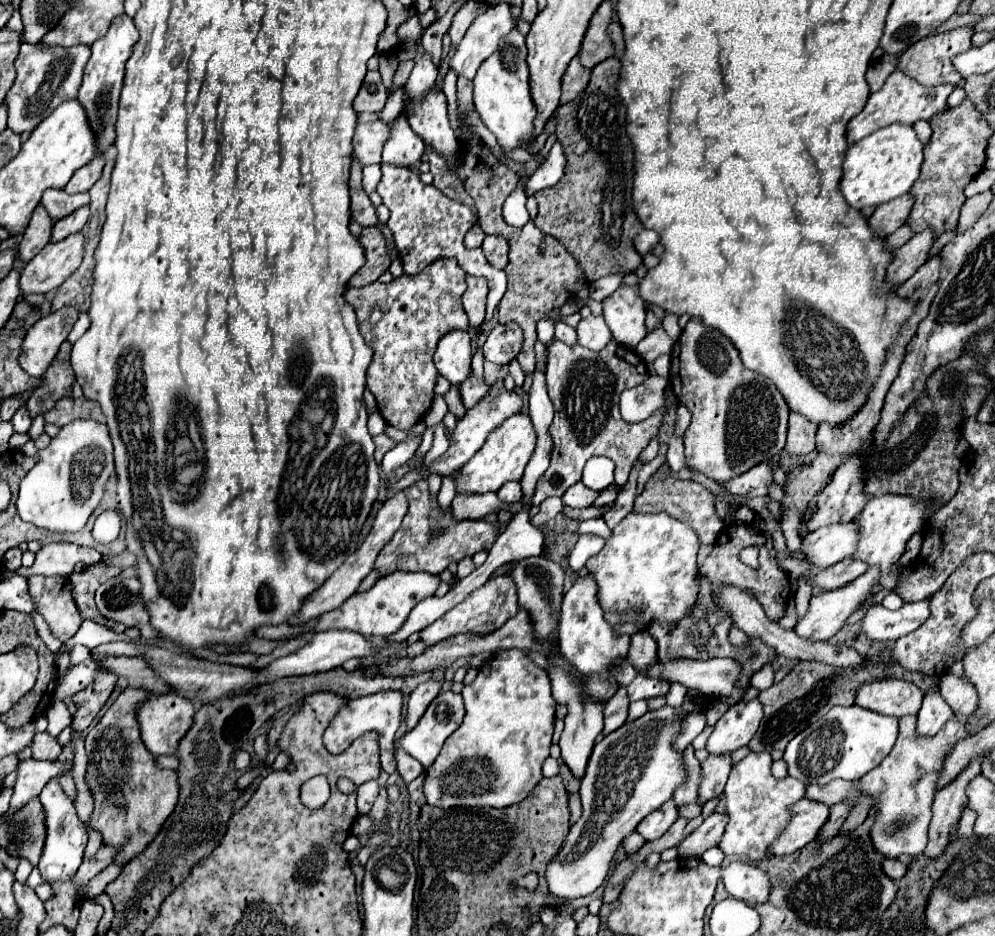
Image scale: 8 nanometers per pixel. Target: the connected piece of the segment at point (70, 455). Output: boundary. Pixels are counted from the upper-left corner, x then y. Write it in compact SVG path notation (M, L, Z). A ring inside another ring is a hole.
M78 418L78 420L72 420L70 424L62 426L58 436L52 438L52 442L46 450L38 452L34 442L28 442L28 444L24 444L22 452L28 456L38 456L38 464L20 482L20 494L16 500L20 518L24 522L32 522L34 526L46 528L52 532L78 532L80 528L84 528L86 520L90 518L90 514L94 512L94 508L98 506L98 502L102 498L104 484L108 482L108 476L114 472L112 442L110 442L108 426L94 422L94 420L80 420ZM82 452L90 454L90 466L94 466L96 462L100 464L100 468L90 468L90 474L86 474L92 482L92 490L86 500L74 496L74 492L72 492L72 476L82 476L78 466L88 464L86 458L82 462L76 458ZM92 472L98 472L98 474L92 476Z

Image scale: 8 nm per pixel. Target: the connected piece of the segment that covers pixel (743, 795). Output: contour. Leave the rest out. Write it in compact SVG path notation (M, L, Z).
M750 752L744 760L732 766L730 778L726 782L726 814L730 824L726 824L724 836L718 848L726 856L748 856L750 860L768 858L768 844L782 832L788 822L788 808L802 798L802 782L796 778L776 780L770 772L772 758L768 752Z

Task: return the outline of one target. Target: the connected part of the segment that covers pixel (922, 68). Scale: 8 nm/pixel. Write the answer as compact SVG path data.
M960 26L960 28L950 30L950 32L924 38L924 40L912 44L912 46L902 54L900 64L898 64L898 70L902 70L906 76L914 78L914 80L916 80L918 84L922 84L922 86L938 86L938 84L952 84L952 86L956 86L956 84L962 80L962 76L960 76L960 72L956 72L956 68L952 66L952 58L972 46L972 44L970 44L972 34L974 34L974 28L972 28L972 26Z

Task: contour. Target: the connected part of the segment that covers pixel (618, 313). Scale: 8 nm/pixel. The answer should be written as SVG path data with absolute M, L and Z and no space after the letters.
M620 286L604 300L604 318L618 344L634 350L646 336L646 310L636 286Z

